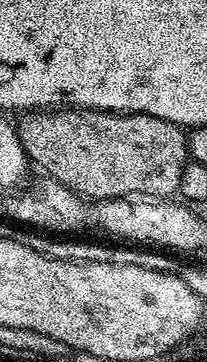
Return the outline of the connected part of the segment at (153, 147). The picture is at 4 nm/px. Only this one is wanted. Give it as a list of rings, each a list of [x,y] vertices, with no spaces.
[[[59,108],[57,110],[31,110],[21,117],[22,121],[17,121],[16,127],[18,137],[20,138],[20,146],[24,146],[26,151],[26,159],[31,165],[34,164],[38,168],[43,168],[45,175],[49,179],[56,180],[68,186],[79,196],[89,198],[91,201],[100,200],[116,200],[119,198],[170,198],[175,195],[182,187],[182,172],[188,163],[188,136],[183,129],[172,122],[164,122],[164,118],[156,118],[148,114],[140,114],[139,112],[99,112],[92,108]]]

